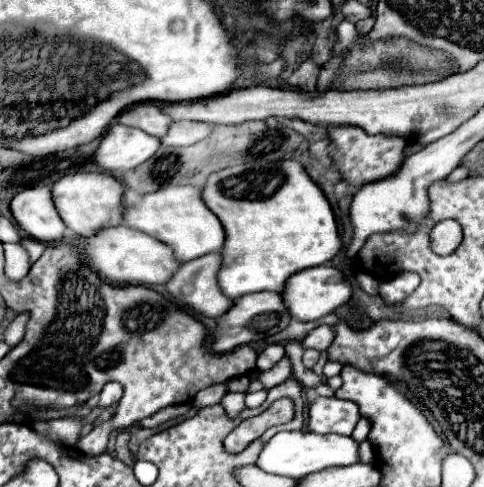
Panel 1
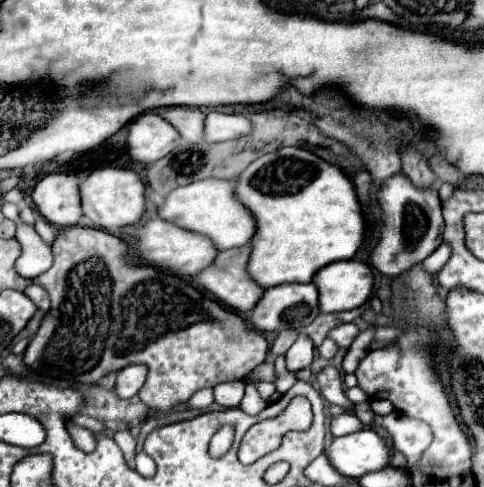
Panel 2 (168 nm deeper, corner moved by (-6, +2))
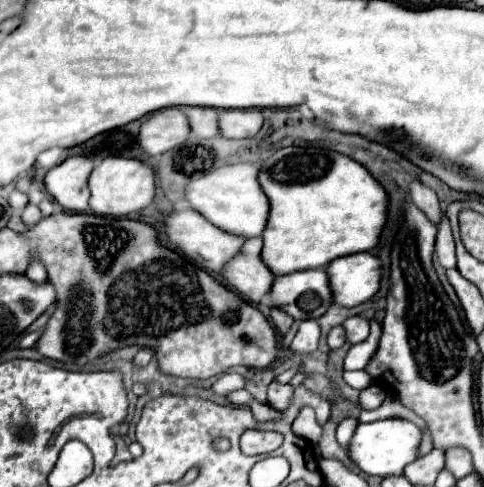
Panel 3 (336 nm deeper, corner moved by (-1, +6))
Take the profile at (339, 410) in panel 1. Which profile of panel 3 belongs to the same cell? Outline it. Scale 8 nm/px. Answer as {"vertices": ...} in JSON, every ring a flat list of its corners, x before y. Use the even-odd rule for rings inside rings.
{"vertices":[[345,418,341,424,339,424,339,428,337,428,337,440,339,440,339,444,343,446,343,448,349,448,349,440,353,438,353,432,355,432,355,428,357,428,357,420,355,418]]}

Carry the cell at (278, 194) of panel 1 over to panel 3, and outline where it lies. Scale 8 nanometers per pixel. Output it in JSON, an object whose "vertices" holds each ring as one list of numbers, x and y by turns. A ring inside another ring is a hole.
{"vertices":[[287,146,277,150,261,166,259,182,271,202,269,222,263,232,263,262,277,276,309,268,327,268,335,258,367,252,379,244,381,232,387,224,389,196,363,164,325,148,307,146,303,150,299,146]]}

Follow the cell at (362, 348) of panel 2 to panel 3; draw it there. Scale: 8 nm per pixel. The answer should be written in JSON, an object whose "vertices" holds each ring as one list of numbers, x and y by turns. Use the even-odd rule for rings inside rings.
{"vertices":[[371,320,369,338,365,342,351,346,351,350,345,356,345,370,365,370,379,348,379,338,381,338,381,326,375,320]]}

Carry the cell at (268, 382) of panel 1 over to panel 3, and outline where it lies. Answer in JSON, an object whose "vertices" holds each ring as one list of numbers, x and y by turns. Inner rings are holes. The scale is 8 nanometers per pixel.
{"vertices":[[303,320,299,324,299,330,291,342,291,350,297,354,311,354,317,350,317,340,321,336,321,328,317,320]]}

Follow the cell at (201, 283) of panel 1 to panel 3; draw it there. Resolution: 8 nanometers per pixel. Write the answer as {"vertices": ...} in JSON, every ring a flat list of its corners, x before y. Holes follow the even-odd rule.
{"vertices":[[249,238,245,242,245,246,241,248,241,252,223,268,223,284,235,292,239,292,247,302,261,302,261,298,265,298,271,292,275,274,263,264,261,260,261,248,263,248,263,238]]}

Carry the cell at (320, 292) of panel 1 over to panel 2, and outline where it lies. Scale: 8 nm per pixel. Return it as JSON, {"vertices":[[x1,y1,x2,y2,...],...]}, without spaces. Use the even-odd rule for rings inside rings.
{"vertices":[[346,260,320,268,312,282,318,288,318,308,330,314,360,308,372,294,374,276,368,264]]}

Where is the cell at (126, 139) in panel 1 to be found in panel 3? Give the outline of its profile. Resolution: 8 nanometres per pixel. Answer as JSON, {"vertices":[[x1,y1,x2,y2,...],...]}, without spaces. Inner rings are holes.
{"vertices":[[181,108,157,110,143,122,139,132,139,144,149,154,163,154,191,136,189,118]]}

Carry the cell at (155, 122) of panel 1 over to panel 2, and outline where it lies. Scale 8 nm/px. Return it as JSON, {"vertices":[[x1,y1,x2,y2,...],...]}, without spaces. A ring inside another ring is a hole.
{"vertices":[[170,106,156,110,166,122,170,122,178,134,186,142,200,142,202,140,202,126,204,126,204,112,190,106]]}

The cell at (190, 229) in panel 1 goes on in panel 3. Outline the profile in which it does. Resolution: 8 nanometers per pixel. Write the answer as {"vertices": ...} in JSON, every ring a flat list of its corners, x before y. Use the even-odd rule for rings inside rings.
{"vertices":[[239,162,239,164,221,166,213,172,205,172,205,176,193,180,187,186,185,198,191,204,191,208,201,212,209,222,217,224,229,234,237,234,245,238,261,236,261,232,267,226,269,198,265,196,259,184,259,164]]}

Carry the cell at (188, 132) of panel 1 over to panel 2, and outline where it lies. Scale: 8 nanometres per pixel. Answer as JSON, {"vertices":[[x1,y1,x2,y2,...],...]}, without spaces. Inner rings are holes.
{"vertices":[[210,110,204,124,204,142,224,142,240,138,252,130,252,124,242,114,226,114]]}

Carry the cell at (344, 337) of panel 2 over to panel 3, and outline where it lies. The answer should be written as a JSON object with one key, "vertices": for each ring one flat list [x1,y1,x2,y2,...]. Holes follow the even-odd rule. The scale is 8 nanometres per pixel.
{"vertices":[[351,316,343,322,345,332,347,332,347,342,357,344,363,342,369,336,369,320,363,316]]}

